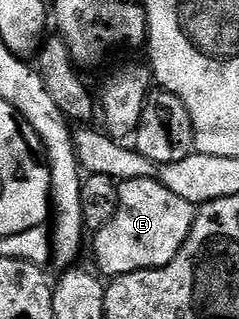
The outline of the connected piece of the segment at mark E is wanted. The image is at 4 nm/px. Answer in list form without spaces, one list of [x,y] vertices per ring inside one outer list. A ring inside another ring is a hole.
[[[157,178],[119,182],[118,208],[112,221],[92,235],[97,270],[113,277],[168,265],[184,245],[195,214],[193,204],[172,193]]]

